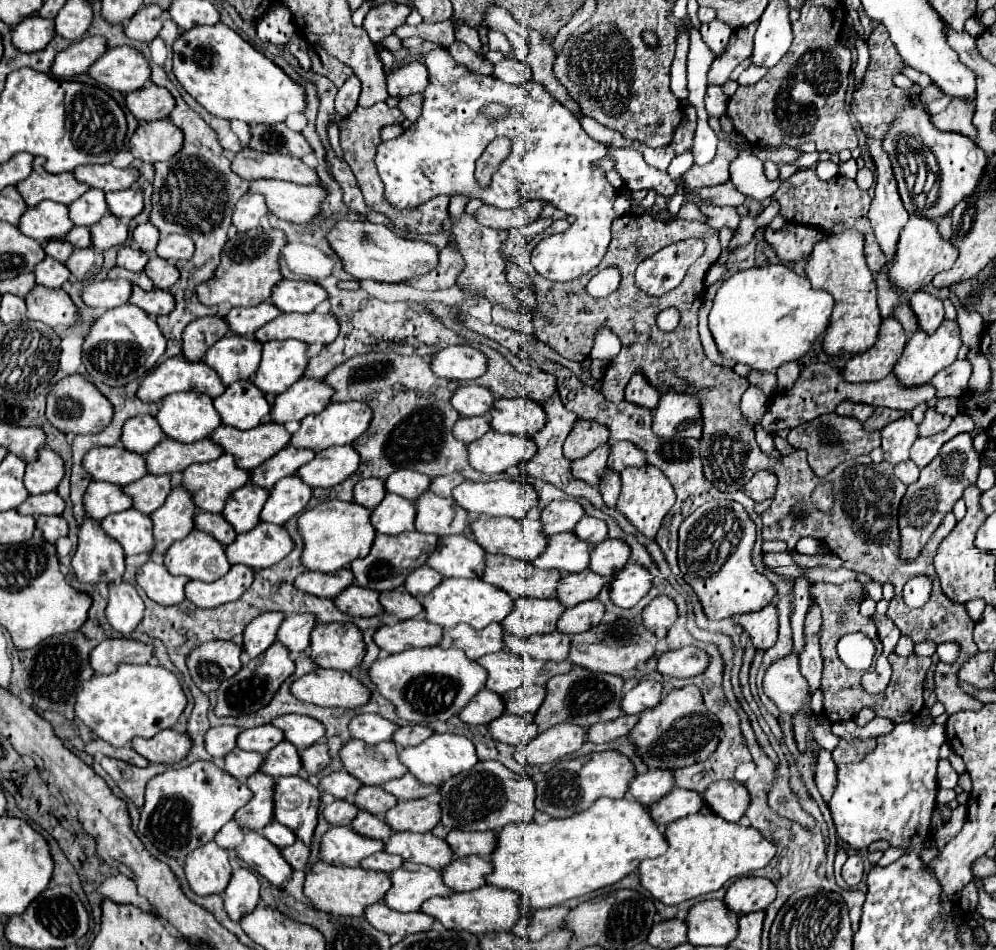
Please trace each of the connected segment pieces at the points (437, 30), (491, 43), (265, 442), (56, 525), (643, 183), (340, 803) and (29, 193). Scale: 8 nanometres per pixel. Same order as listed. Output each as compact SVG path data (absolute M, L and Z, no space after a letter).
M444 20L444 22L438 22L438 24L420 24L420 26L400 26L394 30L394 34L404 40L408 36L420 36L422 40L428 40L428 42L434 42L434 44L442 44L444 48L448 48L452 42L454 42L454 28L452 28L452 20Z
M490 30L490 34L488 34L488 48L490 50L500 50L504 54L510 52L510 44L508 44L506 36L502 36L502 32L494 32L494 30Z
M266 422L244 432L230 426L218 426L210 434L210 440L222 446L226 454L232 454L240 470L250 472L280 452L290 442L290 434L282 424Z
M38 516L36 518L36 530L42 532L42 538L50 544L54 544L58 538L68 534L68 524L62 516Z
M608 146L608 156L614 158L614 168L620 172L626 188L630 190L654 190L666 200L672 200L674 192L678 190L676 182L668 176L668 172L648 166L638 150Z
M334 800L324 808L322 814L332 826L348 826L356 818L358 808L346 800Z
M38 156L32 162L32 174L16 184L16 190L24 198L28 206L36 206L42 200L52 200L60 204L70 204L76 198L80 198L88 186L78 182L70 172L66 174L48 174L42 168L44 160Z

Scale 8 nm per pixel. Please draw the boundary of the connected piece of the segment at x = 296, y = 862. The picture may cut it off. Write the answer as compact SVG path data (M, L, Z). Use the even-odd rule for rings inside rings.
M300 840L294 842L294 844L288 846L288 848L282 848L282 856L284 856L284 860L286 860L292 868L302 868L302 866L308 862L308 854L310 854L308 846L302 844Z

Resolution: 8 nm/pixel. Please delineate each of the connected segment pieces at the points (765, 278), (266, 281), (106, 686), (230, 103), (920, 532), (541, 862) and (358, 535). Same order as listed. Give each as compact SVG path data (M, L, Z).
M776 264L764 268L748 268L730 276L718 288L708 320L710 320L710 332L724 358L732 358L740 364L748 364L752 370L776 374L780 364L800 360L812 348L814 340L826 330L826 324L832 314L832 306L834 300L828 292L814 290L806 276L798 276L790 268Z
M272 228L236 234L222 248L220 264L210 282L202 282L200 286L196 286L196 294L200 294L198 300L204 300L202 294L206 294L206 306L218 306L222 302L228 302L232 306L240 306L240 302L242 306L258 306L260 302L268 300L270 290L276 286L276 282L280 282L278 252L282 250L284 244L286 244L284 234Z
M120 664L114 674L108 676L92 676L86 684L82 684L74 712L78 720L82 720L98 738L112 746L128 746L134 736L152 738L162 730L172 728L182 710L186 706L186 696L178 678L150 664Z
M220 24L214 26L194 26L192 30L180 34L172 44L174 66L172 72L182 88L194 96L210 114L226 120L242 120L246 124L274 124L284 122L290 112L302 112L306 108L304 88L296 86L272 60L254 50L246 40L242 40L232 28Z
M958 434L956 438L948 440L938 456L920 472L920 478L908 486L906 496L902 498L900 504L900 540L902 540L902 556L906 560L914 560L924 544L930 540L934 530L940 526L944 516L952 512L954 504L962 498L962 492L970 486L976 484L980 472L980 454L972 446L972 436L970 434Z
M598 798L588 810L578 812L568 818L550 818L546 824L538 826L536 822L510 824L498 832L496 850L490 854L494 864L492 874L486 876L486 882L498 888L508 888L518 892L520 898L532 908L552 908L570 898L588 894L592 890L610 886L638 868L644 858L656 858L668 848L664 834L652 822L648 810L630 798Z
M326 500L312 510L306 510L298 518L298 532L304 542L300 562L306 570L316 572L338 572L340 568L348 568L352 560L364 558L370 552L376 536L370 524L370 510L356 502L342 500Z

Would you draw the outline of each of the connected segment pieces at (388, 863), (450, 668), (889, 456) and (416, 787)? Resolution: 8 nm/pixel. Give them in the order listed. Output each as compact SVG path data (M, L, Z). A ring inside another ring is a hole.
M378 852L378 854L368 856L366 860L362 860L360 868L364 868L364 870L378 870L378 872L390 874L392 870L400 868L402 862L404 860L400 856L392 856L392 854L386 854L386 852Z
M432 646L432 648L410 648L398 654L390 654L388 658L378 658L370 670L368 676L372 680L372 684L376 686L376 690L394 704L398 718L414 722L414 724L432 724L436 720L446 722L448 718L456 716L466 702L480 690L484 688L486 682L486 670L478 666L478 662L470 662L466 658L466 654L462 654L460 650L444 650L440 646Z
M910 416L900 418L892 424L888 424L882 430L882 450L884 450L884 460L890 462L892 466L896 466L898 462L908 460L910 448L914 444L918 426L912 422Z
M404 774L402 778L390 780L380 786L384 792L396 796L398 800L412 800L412 798L426 798L428 794L438 792L438 788L432 786L422 786L412 774Z

